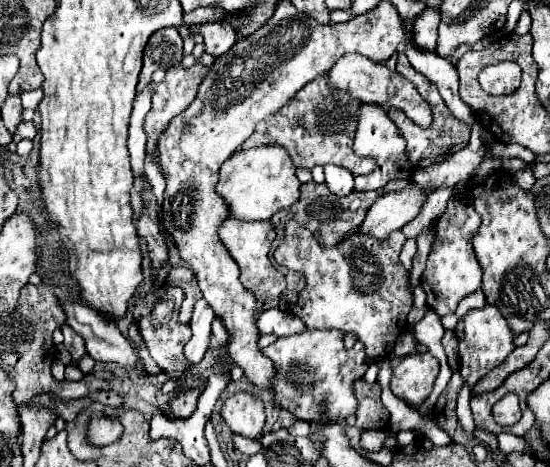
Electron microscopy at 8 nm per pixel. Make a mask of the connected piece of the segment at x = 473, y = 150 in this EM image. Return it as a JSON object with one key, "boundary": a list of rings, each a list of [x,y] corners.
{"boundary":[[[474,123],[470,141],[464,149],[448,155],[444,161],[434,163],[426,169],[414,169],[412,179],[416,179],[422,187],[430,187],[432,191],[438,189],[440,185],[456,185],[460,181],[470,179],[476,169],[480,167],[484,157],[492,157],[488,147],[480,139],[482,133],[482,123]]]}

